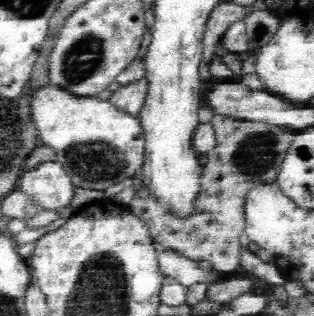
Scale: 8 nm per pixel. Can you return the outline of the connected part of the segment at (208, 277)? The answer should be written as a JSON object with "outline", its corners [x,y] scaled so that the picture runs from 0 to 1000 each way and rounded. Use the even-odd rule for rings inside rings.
{"outline":[[[487,769],[490,791],[506,832],[506,854],[519,877],[551,877],[561,889],[580,896],[592,908],[621,896],[656,896],[662,902],[704,889],[701,864],[678,854],[643,854],[621,826],[567,807],[554,794],[525,788],[510,769]]]}

